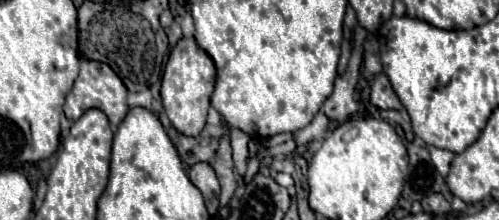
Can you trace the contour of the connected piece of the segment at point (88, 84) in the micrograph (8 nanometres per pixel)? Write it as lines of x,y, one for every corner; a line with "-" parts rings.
82,60
80,74
78,74
72,90
66,96
64,114
70,120
78,120
86,110
98,108
98,110
102,110
108,116
108,120
110,120
112,126
118,126
124,120
124,116
130,112
130,106
126,102
126,94
128,94
128,90
124,86
124,82
118,78
118,74
110,66
106,66
104,62

